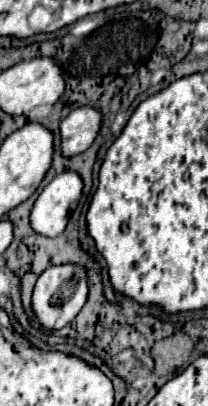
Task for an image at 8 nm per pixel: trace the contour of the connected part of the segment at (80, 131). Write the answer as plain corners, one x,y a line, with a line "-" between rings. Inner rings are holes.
92,105
76,107
60,125
60,145
66,157
84,153
102,127
102,111

